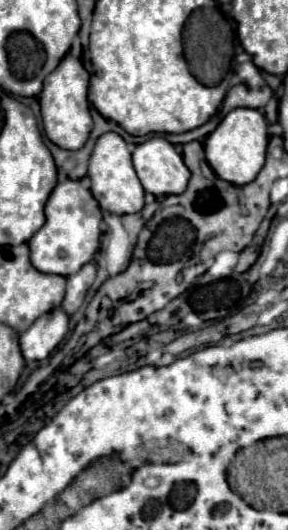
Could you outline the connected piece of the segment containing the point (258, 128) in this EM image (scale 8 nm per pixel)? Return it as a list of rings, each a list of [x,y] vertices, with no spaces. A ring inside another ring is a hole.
[[[234,108],[232,112],[228,112],[204,144],[206,160],[212,166],[212,170],[222,180],[236,186],[244,186],[258,176],[260,168],[264,166],[266,146],[268,146],[268,122],[254,108]]]

